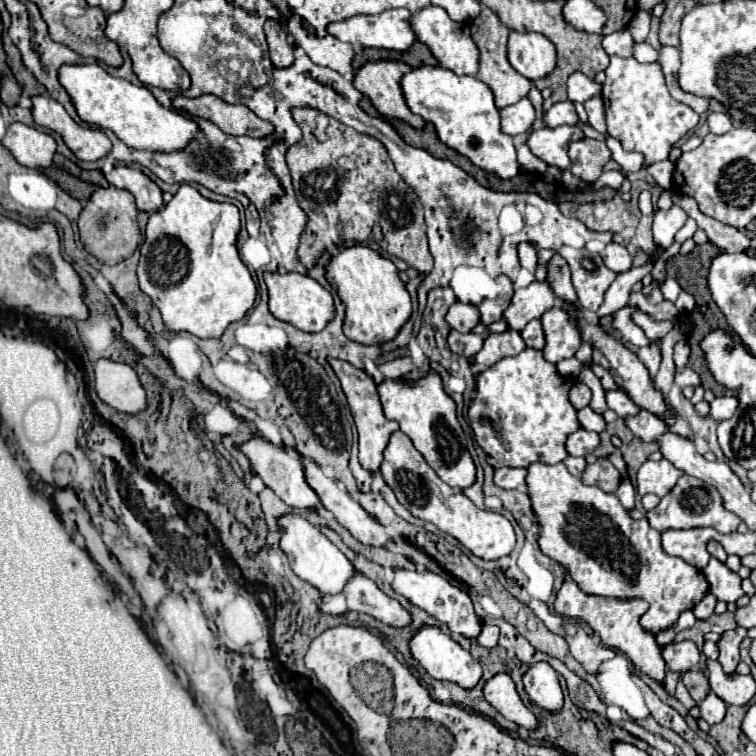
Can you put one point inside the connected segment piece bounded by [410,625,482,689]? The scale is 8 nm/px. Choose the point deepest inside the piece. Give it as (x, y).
(438, 653)

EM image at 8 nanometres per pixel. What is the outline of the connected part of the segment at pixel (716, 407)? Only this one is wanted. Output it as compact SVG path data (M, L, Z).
M716 397L710 403L710 417L714 417L716 421L730 419L734 415L736 407L738 407L738 399L736 397Z

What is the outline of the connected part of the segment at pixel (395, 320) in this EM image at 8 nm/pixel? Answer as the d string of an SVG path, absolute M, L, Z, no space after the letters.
M354 245L332 255L326 263L326 281L336 289L338 297L346 305L342 329L352 341L366 345L390 341L410 317L410 295L398 277L396 265L372 247Z

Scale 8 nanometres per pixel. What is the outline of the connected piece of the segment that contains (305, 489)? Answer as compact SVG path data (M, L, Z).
M254 435L248 441L240 443L238 449L248 457L254 473L262 477L264 485L270 487L286 505L290 505L290 507L310 507L310 509L314 509L314 507L320 505L316 493L304 481L304 469L300 465L300 459L296 459L294 455L290 455L286 449L276 447L270 441L264 441L260 435Z

